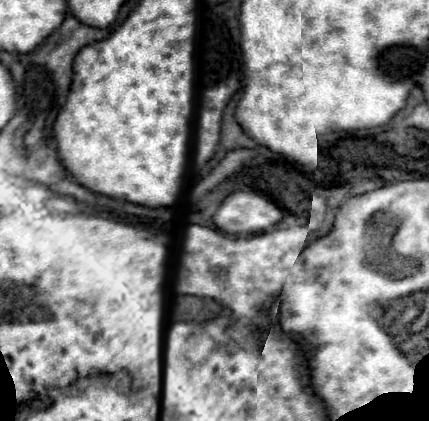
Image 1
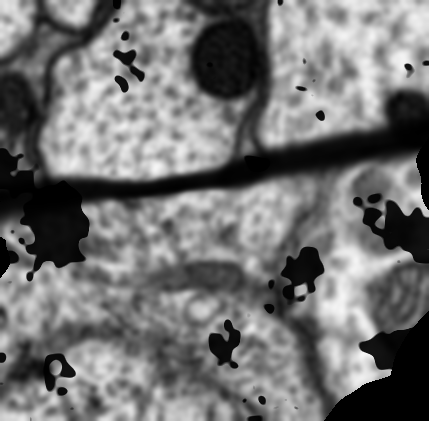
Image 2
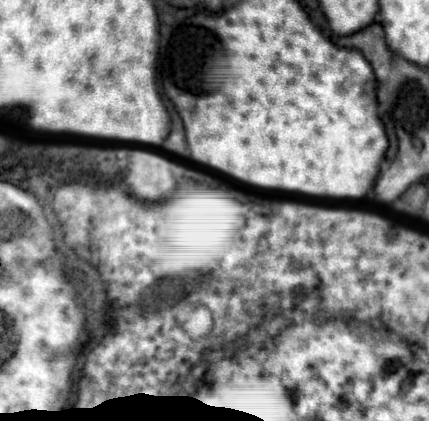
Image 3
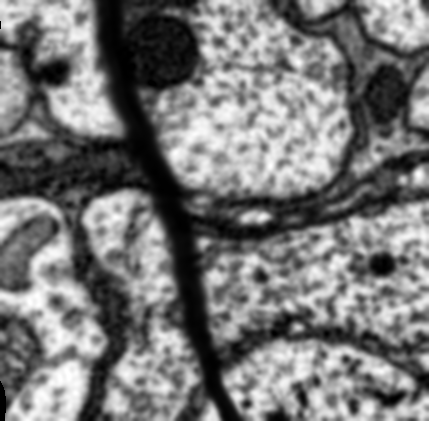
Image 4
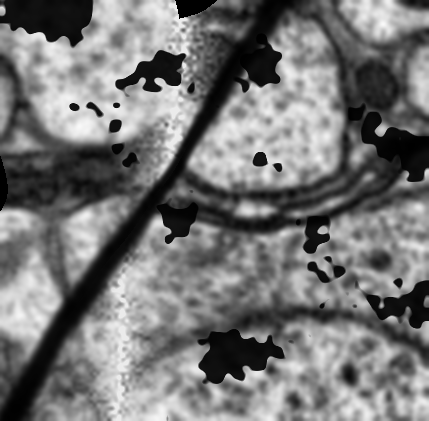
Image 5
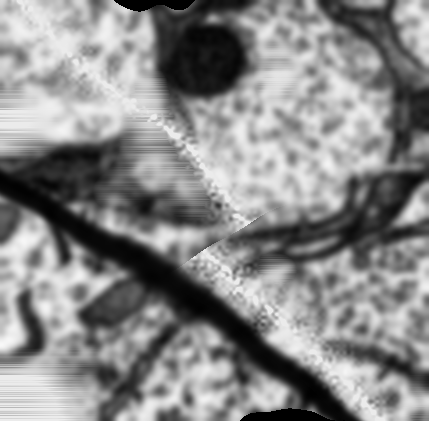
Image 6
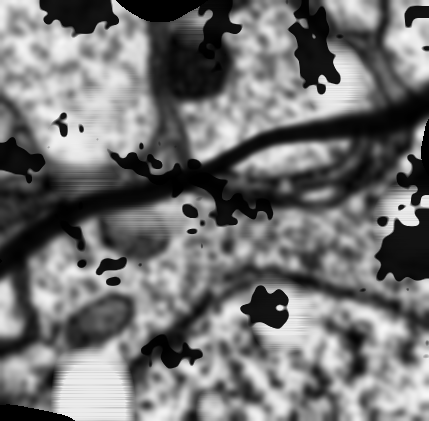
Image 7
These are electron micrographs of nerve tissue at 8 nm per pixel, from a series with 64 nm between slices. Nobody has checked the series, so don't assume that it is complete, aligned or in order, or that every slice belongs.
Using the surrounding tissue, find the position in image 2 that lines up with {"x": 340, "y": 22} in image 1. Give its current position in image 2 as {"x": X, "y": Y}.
{"x": 353, "y": 63}

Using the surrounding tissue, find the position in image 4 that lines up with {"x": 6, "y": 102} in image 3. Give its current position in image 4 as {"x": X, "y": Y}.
{"x": 46, "y": 58}

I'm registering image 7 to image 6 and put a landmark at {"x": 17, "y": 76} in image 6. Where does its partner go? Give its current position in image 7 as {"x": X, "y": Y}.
{"x": 32, "y": 99}

